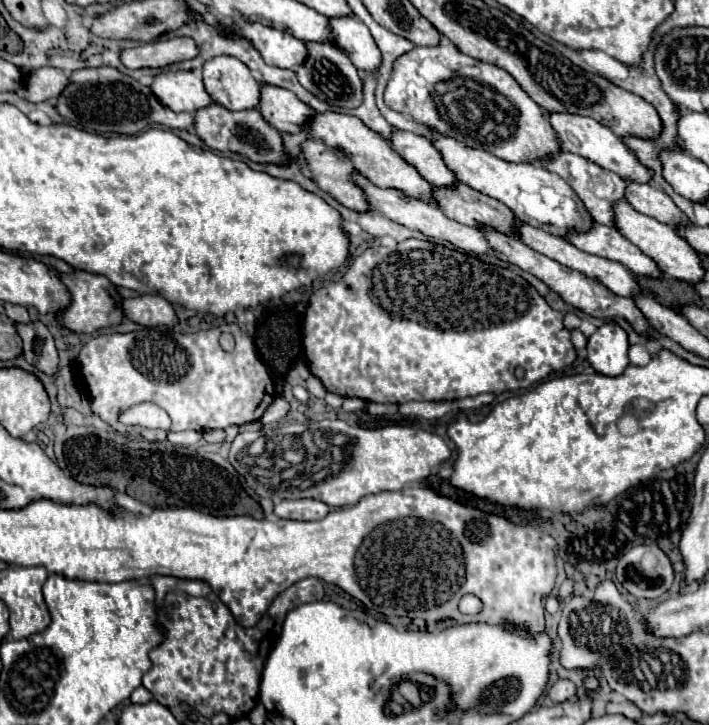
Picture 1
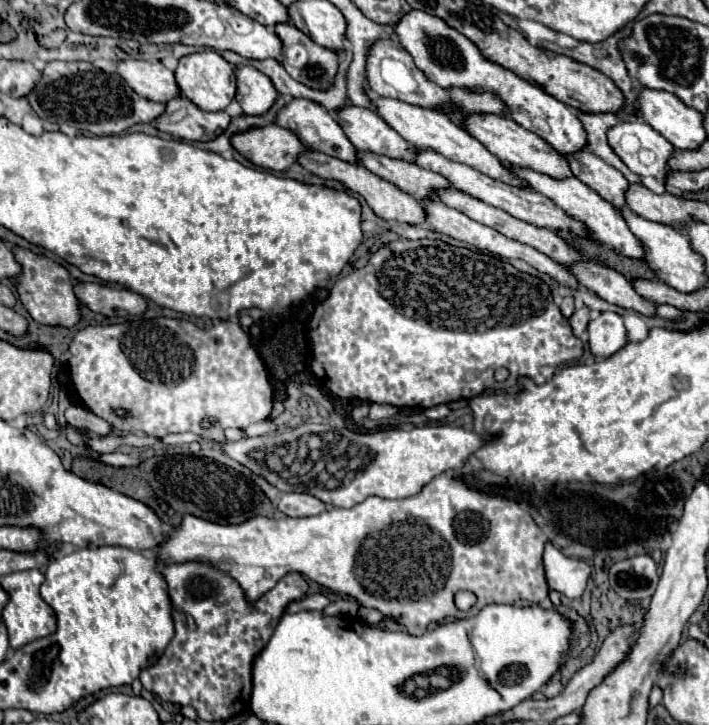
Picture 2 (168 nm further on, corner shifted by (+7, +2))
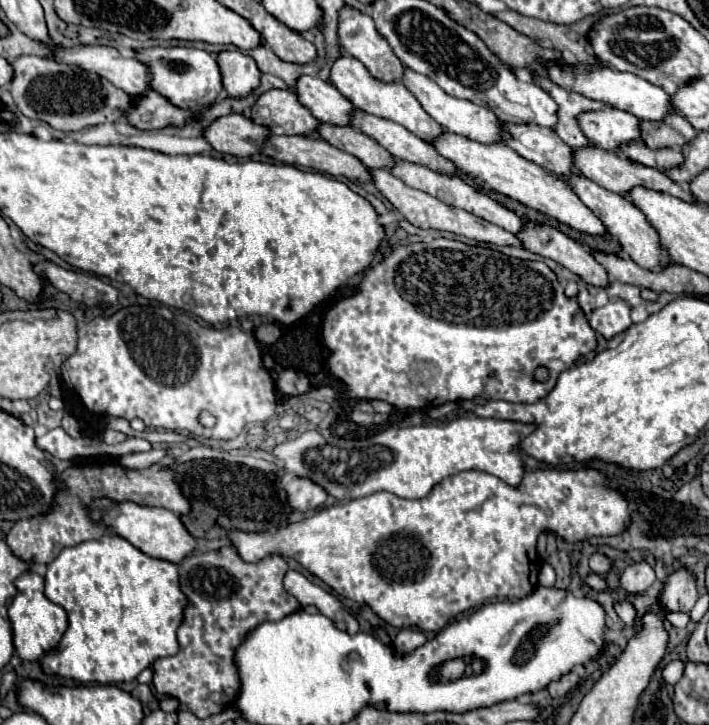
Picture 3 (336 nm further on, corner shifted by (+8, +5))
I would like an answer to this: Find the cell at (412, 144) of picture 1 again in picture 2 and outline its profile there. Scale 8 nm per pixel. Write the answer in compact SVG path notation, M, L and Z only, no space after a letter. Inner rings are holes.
M347 105L339 109L337 121L357 149L415 163L417 151L395 129L389 129L375 111Z

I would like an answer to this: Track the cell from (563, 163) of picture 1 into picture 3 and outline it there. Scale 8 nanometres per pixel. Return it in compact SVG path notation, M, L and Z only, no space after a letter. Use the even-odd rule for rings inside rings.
M404 68L402 74L402 84L412 92L412 96L420 102L420 106L426 110L426 114L436 120L442 128L456 132L456 134L464 134L472 140L484 142L484 144L492 144L492 142L500 142L502 140L502 124L496 118L496 114L492 114L492 110L484 108L484 106L476 106L468 100L458 100L454 96L448 96L436 82L432 82L432 78L424 76L424 74L416 74L414 70Z

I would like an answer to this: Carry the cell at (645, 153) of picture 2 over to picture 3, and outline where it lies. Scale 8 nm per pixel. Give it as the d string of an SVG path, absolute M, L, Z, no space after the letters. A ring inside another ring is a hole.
M606 106L602 110L588 110L578 118L584 136L604 150L616 150L622 142L640 140L640 120L634 114Z

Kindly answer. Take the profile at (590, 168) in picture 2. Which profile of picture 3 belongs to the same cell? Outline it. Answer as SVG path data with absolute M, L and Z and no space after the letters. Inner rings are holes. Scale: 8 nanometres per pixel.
M502 122L502 140L522 158L546 168L552 174L572 174L572 148L568 148L550 128L536 124L512 126Z

